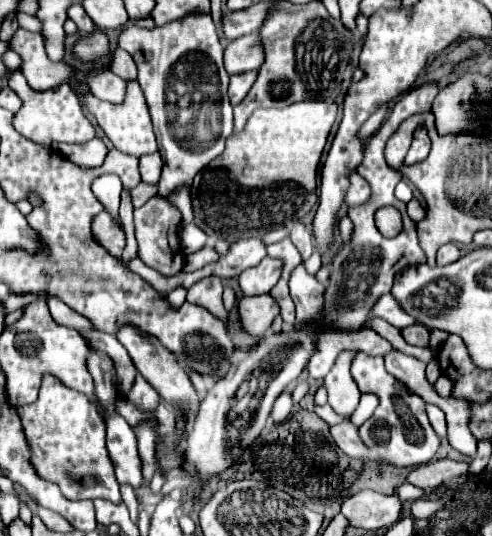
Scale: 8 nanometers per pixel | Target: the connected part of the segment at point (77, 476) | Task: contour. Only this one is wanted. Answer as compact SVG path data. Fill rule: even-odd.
M45 375L37 401L19 407L17 415L29 443L31 465L41 479L55 483L69 499L101 497L113 503L121 503L119 483L105 449L105 423L89 397L69 389L59 379Z

